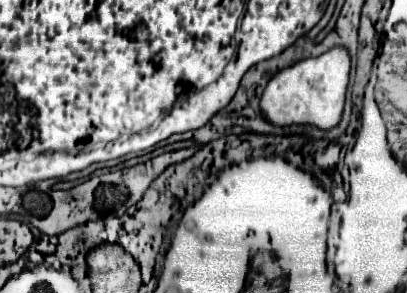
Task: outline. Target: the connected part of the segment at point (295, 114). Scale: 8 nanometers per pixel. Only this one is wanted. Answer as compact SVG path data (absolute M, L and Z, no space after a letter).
M344 47L326 51L320 57L302 59L296 65L282 69L272 77L262 97L262 113L274 125L312 123L320 129L330 129L340 121L344 109L344 93L348 85L350 57Z

